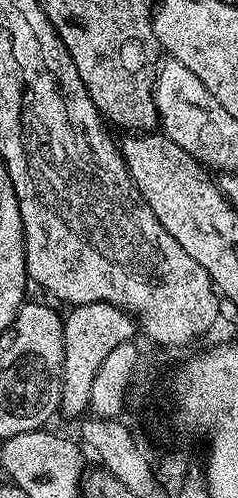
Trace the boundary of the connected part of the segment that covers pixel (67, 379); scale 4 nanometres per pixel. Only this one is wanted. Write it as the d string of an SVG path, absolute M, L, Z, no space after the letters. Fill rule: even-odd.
M83 303L74 305L64 314L63 320L63 367L61 368L61 403L60 412L73 417L76 413L84 414L89 407L91 399L91 383L95 383L95 374L99 372L99 367L103 364L103 359L107 359L107 354L114 347L119 347L119 343L133 341L138 336L139 330L134 314L124 313L119 307L111 303Z

